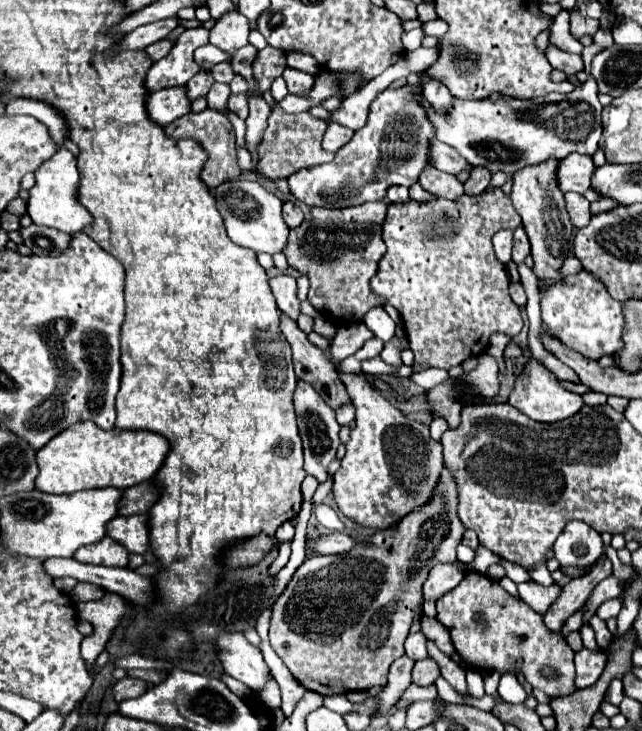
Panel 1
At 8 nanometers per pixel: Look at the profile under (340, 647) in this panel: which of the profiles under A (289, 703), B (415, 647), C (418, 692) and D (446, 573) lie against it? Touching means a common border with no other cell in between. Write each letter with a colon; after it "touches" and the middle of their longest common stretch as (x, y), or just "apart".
A: touches (279, 656)
B: touches (404, 643)
C: apart
D: touches (431, 569)

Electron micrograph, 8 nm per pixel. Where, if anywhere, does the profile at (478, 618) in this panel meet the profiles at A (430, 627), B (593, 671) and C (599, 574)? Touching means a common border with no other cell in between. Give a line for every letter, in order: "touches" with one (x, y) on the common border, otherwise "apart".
A: touches (449, 632)
B: touches (574, 671)
C: touches (546, 626)

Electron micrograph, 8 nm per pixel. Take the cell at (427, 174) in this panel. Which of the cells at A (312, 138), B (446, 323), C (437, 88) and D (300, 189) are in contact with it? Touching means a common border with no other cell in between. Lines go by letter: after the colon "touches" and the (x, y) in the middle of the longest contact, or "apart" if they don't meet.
A: apart
B: touches (448, 197)
C: apart
D: touches (420, 173)

